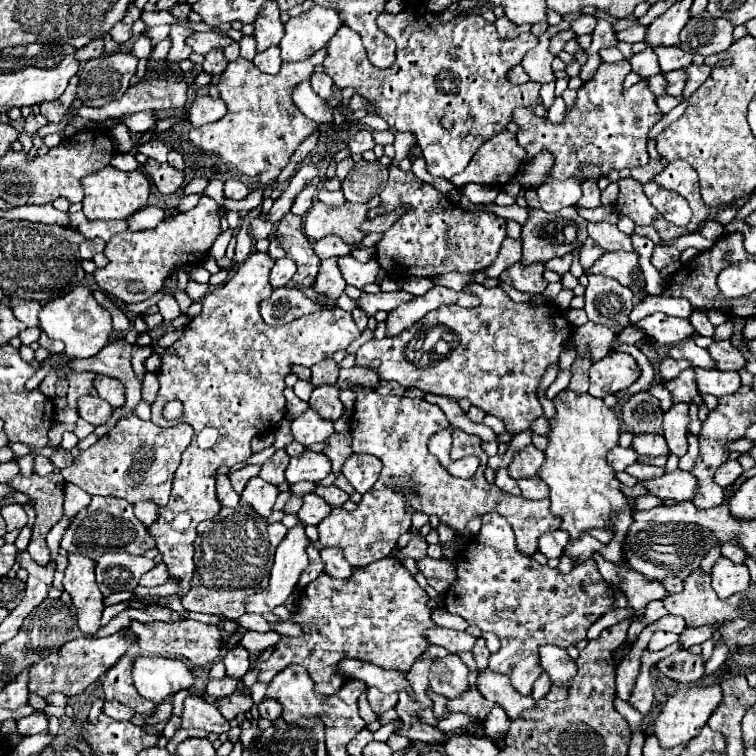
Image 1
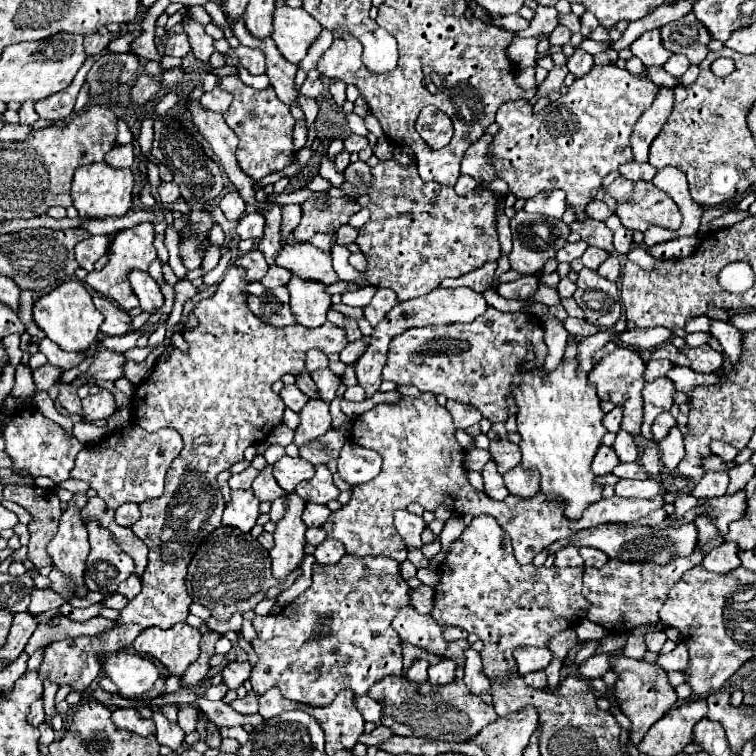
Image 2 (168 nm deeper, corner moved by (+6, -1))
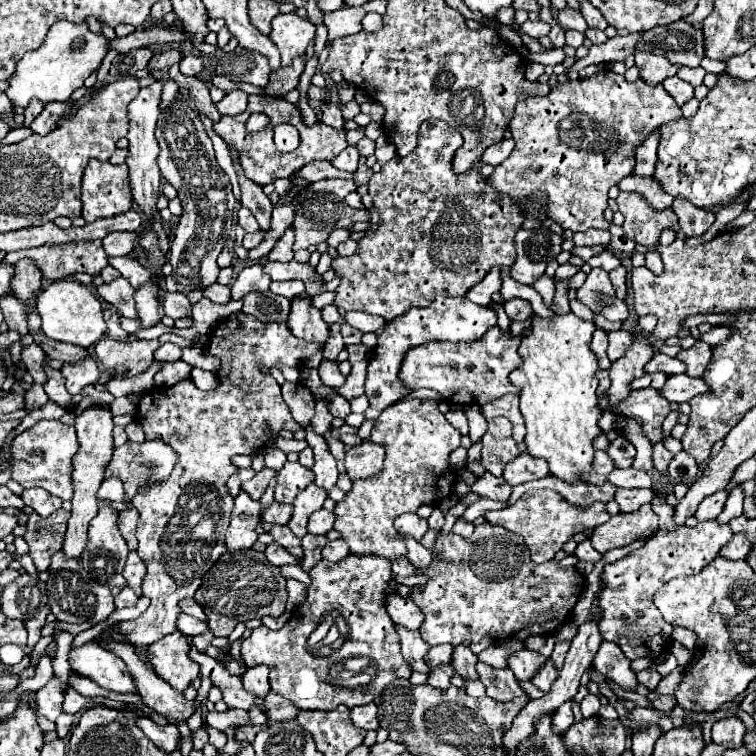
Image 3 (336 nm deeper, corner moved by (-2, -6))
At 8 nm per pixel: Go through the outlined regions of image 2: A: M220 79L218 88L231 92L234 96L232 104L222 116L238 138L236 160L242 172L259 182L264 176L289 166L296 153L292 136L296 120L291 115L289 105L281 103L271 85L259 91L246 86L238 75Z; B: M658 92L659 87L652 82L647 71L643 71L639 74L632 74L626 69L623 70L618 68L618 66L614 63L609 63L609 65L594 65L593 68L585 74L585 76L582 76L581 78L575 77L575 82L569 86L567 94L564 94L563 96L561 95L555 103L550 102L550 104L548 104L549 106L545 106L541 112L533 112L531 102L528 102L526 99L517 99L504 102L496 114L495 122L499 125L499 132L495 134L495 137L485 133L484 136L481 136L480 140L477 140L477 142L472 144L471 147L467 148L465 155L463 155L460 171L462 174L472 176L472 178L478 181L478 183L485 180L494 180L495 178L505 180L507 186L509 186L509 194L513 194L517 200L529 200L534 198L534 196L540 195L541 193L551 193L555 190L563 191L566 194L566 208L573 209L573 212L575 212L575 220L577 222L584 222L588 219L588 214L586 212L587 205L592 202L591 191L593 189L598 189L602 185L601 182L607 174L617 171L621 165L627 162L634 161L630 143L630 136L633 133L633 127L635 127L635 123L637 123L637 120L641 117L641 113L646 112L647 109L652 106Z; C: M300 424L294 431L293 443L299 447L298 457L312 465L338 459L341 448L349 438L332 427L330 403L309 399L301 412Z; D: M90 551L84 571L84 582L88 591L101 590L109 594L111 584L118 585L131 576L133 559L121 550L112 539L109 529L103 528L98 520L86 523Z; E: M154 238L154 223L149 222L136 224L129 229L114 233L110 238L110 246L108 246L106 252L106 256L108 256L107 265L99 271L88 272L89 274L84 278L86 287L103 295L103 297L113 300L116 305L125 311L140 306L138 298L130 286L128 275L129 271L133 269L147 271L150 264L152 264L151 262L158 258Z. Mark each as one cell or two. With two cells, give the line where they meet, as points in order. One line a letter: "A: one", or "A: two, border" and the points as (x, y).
A: one
B: two, border (494, 137), (487, 151), (487, 161), (497, 177)
C: two, border (331, 426), (311, 442), (302, 443), (298, 446)
D: one
E: one

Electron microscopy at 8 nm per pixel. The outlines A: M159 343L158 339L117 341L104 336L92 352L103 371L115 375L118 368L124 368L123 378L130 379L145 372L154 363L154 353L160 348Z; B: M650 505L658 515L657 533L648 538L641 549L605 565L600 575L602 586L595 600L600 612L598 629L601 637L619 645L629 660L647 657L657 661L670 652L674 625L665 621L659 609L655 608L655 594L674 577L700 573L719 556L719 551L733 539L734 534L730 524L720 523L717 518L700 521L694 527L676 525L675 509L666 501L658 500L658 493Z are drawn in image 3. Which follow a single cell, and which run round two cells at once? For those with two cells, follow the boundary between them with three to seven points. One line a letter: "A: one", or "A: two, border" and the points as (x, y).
A: one
B: one

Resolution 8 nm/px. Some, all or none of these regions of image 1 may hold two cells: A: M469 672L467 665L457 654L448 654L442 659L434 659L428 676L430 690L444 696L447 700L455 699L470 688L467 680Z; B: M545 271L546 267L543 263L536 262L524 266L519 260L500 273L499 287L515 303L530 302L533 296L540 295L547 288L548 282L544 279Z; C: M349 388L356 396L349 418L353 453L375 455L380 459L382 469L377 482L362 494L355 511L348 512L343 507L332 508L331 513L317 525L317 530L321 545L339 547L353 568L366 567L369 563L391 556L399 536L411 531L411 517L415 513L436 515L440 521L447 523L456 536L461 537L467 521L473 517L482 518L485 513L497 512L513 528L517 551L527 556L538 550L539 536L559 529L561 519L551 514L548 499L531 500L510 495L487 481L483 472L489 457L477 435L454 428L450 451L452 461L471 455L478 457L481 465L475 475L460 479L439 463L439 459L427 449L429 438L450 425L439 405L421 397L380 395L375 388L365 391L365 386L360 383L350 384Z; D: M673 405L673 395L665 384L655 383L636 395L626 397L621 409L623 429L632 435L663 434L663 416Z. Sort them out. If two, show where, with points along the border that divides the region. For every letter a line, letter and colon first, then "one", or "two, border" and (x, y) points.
A: one
B: two, border (500, 281), (513, 286), (517, 290), (531, 292), (535, 295)
C: one
D: two, border (647, 389), (658, 398), (658, 403), (664, 411)

